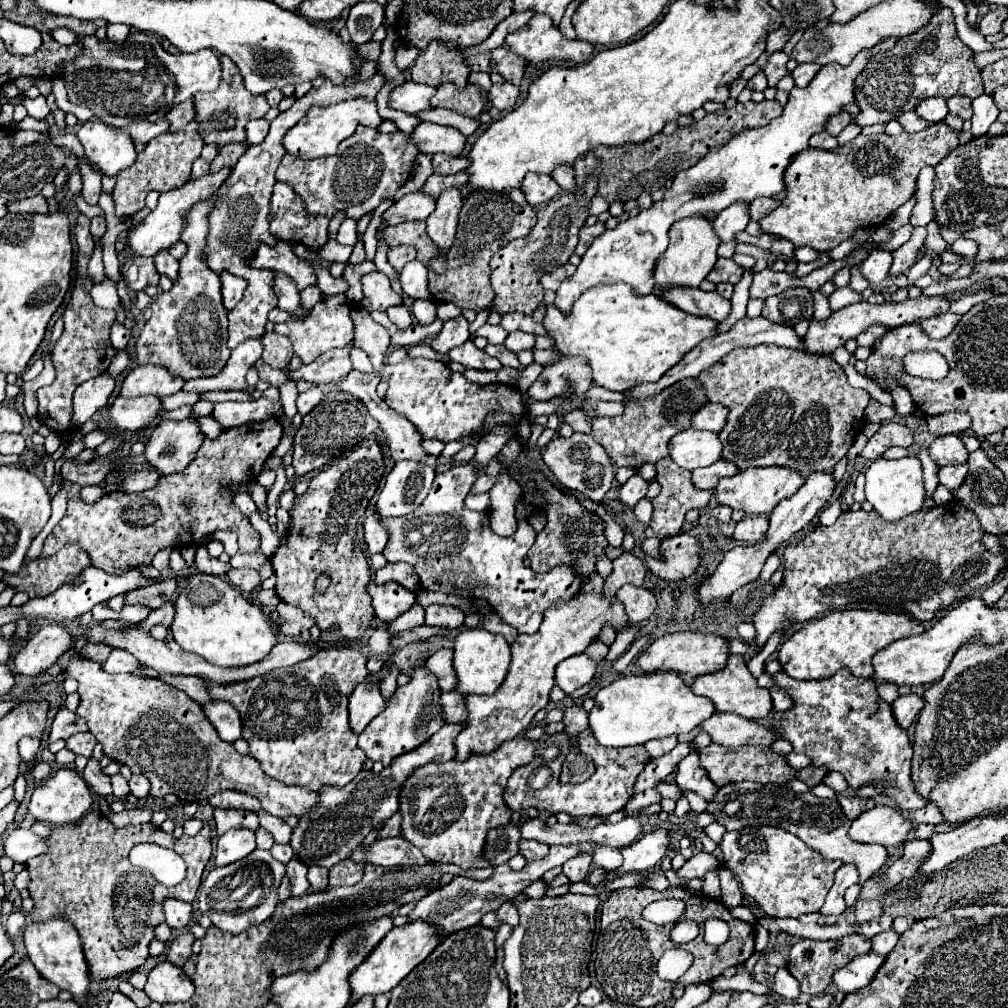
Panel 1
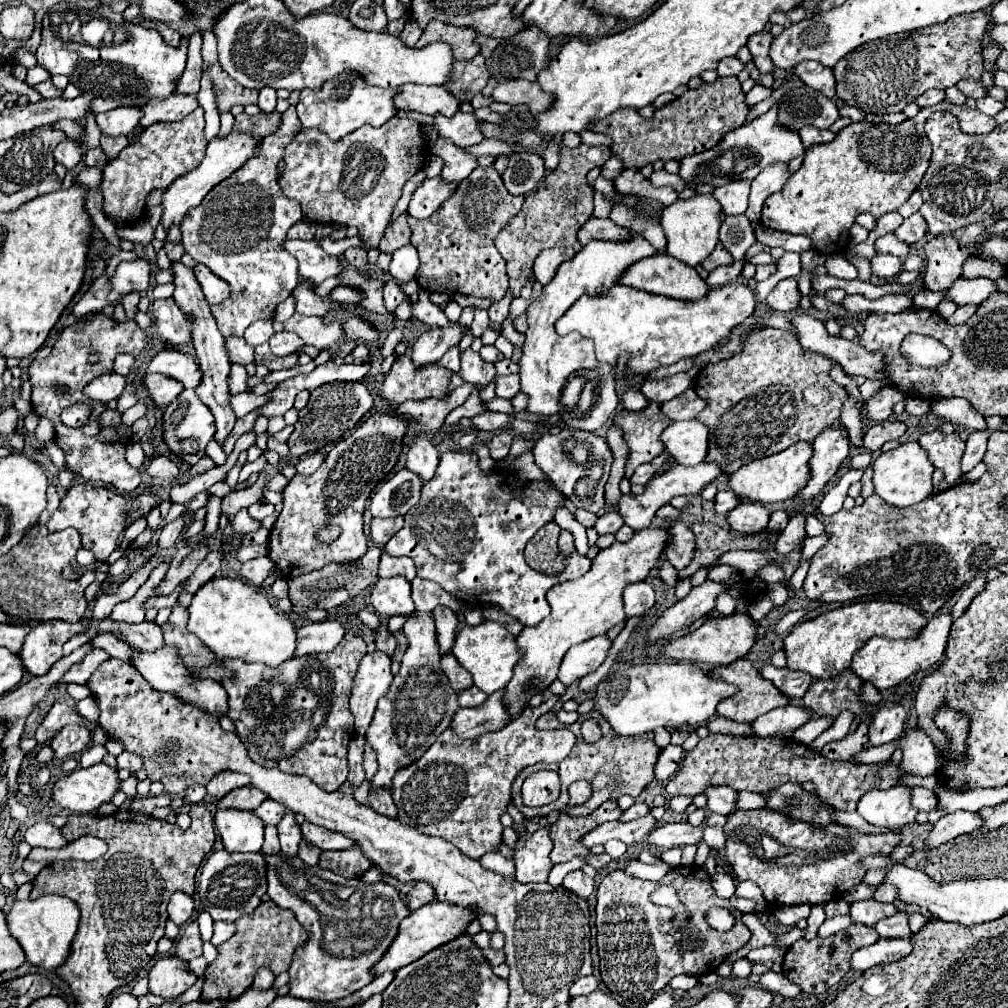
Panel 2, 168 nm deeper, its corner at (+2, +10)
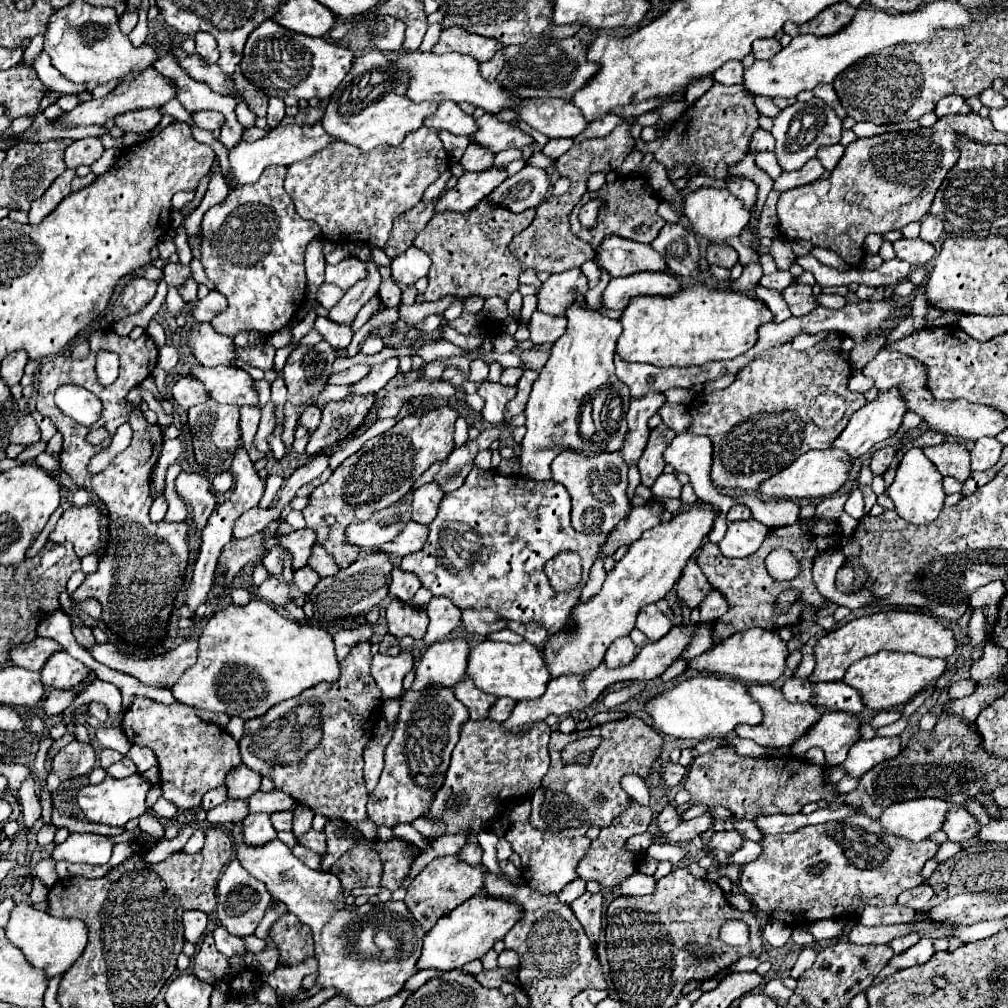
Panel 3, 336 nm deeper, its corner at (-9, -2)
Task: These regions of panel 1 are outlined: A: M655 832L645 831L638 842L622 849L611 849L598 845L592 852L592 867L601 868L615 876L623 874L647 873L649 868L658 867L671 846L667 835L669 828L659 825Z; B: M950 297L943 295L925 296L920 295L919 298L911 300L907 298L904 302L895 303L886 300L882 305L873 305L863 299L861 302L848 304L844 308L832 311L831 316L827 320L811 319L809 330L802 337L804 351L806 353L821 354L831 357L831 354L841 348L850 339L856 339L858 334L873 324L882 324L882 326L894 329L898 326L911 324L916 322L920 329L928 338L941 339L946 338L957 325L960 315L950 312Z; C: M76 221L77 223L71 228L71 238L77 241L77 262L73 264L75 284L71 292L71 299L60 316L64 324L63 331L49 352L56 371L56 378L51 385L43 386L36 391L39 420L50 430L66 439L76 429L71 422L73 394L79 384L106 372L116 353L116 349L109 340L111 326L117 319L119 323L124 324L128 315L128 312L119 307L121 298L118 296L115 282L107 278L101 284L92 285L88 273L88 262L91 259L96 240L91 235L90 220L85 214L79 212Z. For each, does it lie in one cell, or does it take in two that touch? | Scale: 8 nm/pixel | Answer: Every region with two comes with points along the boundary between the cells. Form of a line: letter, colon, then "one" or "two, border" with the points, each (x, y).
A: two, border (620, 849), (618, 851), (621, 861), (613, 872)
B: two, border (949, 311), (943, 311), (930, 317), (920, 317), (915, 321)
C: two, border (92, 285), (88, 293), (92, 301), (99, 307), (112, 308), (118, 318)

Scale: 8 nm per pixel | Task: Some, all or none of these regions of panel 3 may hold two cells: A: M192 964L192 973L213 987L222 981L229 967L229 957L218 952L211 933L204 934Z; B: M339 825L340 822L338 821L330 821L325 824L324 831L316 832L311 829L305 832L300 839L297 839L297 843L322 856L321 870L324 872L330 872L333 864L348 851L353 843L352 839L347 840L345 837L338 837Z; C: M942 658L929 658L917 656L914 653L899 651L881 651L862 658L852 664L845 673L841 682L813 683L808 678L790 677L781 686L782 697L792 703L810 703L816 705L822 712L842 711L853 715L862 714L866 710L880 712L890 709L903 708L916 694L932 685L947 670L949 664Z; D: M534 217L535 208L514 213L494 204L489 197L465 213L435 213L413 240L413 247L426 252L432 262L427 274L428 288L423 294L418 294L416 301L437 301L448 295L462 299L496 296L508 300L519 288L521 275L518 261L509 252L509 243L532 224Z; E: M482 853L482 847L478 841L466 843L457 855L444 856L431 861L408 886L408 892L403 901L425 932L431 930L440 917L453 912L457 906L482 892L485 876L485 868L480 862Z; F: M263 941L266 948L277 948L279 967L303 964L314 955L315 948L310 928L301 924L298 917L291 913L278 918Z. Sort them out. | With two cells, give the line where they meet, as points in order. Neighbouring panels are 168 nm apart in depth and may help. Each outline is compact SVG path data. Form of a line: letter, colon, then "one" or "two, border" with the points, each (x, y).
A: one
B: two, border (324, 831), (326, 851), (323, 857)
C: two, border (842, 681), (850, 685), (860, 695), (867, 709)
D: one
E: two, border (457, 855), (463, 862), (473, 866), (481, 866)
F: one

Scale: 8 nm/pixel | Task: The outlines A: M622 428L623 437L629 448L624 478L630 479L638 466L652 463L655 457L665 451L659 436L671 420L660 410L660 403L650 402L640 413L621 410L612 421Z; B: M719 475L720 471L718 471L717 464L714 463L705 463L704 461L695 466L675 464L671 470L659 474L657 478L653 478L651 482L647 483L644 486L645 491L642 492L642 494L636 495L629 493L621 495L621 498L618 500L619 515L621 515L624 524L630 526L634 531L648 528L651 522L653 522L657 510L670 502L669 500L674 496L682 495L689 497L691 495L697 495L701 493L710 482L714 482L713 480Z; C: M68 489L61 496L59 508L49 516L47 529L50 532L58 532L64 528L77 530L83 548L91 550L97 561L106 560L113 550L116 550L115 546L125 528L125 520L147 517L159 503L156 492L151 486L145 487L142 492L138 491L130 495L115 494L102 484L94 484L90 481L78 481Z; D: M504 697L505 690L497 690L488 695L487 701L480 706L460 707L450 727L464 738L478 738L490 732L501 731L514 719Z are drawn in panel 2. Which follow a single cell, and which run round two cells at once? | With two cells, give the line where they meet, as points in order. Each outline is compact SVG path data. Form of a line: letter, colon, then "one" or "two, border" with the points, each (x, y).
A: one
B: one
C: one
D: one

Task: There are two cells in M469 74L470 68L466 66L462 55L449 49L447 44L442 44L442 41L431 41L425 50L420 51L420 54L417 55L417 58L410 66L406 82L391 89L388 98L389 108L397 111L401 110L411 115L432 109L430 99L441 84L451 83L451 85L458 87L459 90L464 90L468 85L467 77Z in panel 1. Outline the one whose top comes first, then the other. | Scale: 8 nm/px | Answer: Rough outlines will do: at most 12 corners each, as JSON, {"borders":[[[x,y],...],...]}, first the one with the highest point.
{"borders":[[[431,41],[410,66],[412,82],[464,90],[470,68],[457,51]],[[412,82],[391,89],[388,105],[415,115],[432,109],[435,87]]]}

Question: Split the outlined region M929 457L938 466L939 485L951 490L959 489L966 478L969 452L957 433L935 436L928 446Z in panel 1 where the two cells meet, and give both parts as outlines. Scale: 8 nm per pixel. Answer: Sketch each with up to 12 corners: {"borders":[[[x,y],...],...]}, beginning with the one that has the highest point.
{"borders":[[[957,433],[935,436],[928,453],[938,467],[965,464]],[[968,464],[938,467],[939,485],[959,489]]]}

